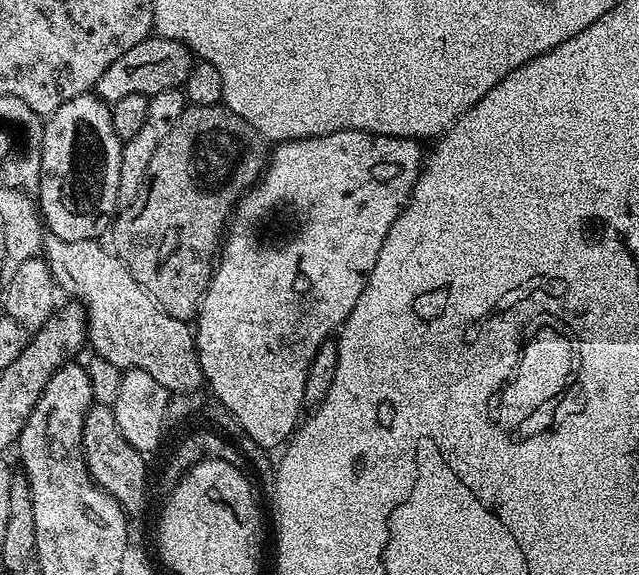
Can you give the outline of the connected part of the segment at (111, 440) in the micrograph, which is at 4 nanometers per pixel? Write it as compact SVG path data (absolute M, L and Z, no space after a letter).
M91 403L84 417L82 434L82 452L86 458L86 467L94 478L97 487L114 498L127 513L138 511L146 503L146 463L143 452L137 451L124 441L120 425L116 425L113 406Z

